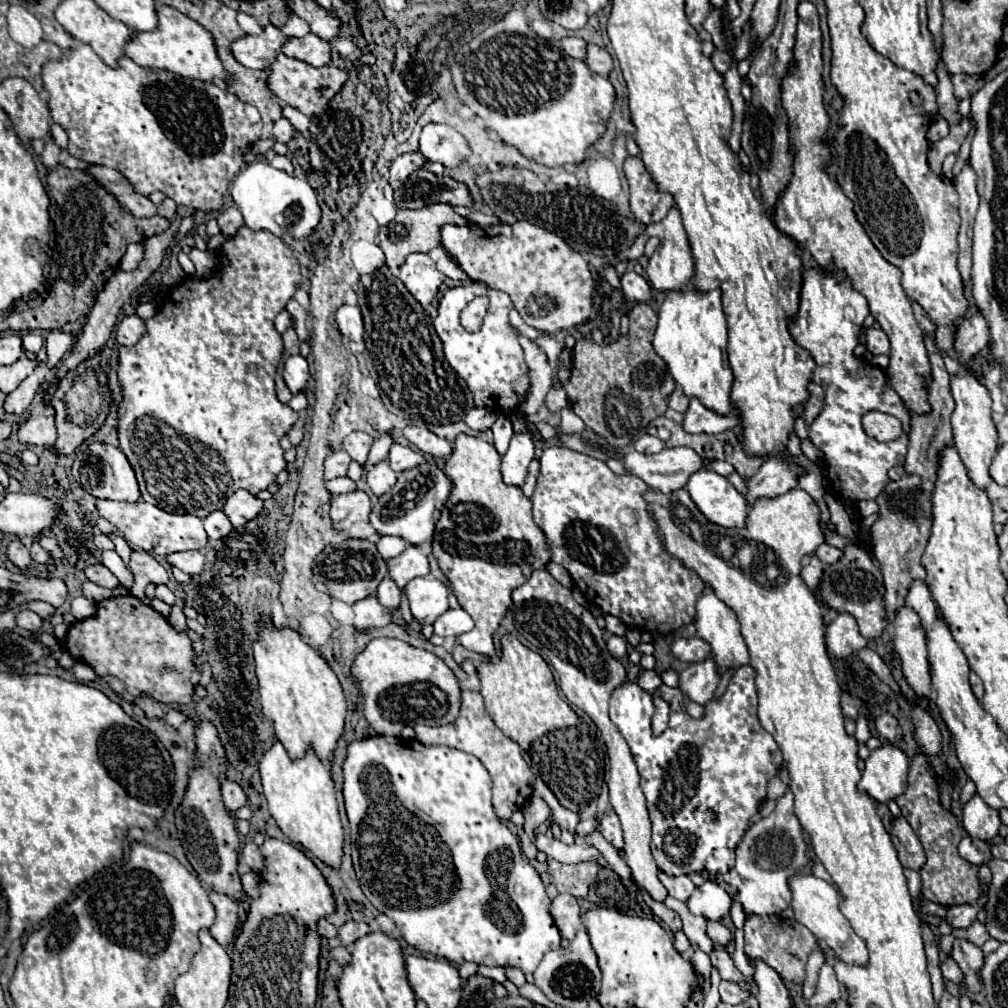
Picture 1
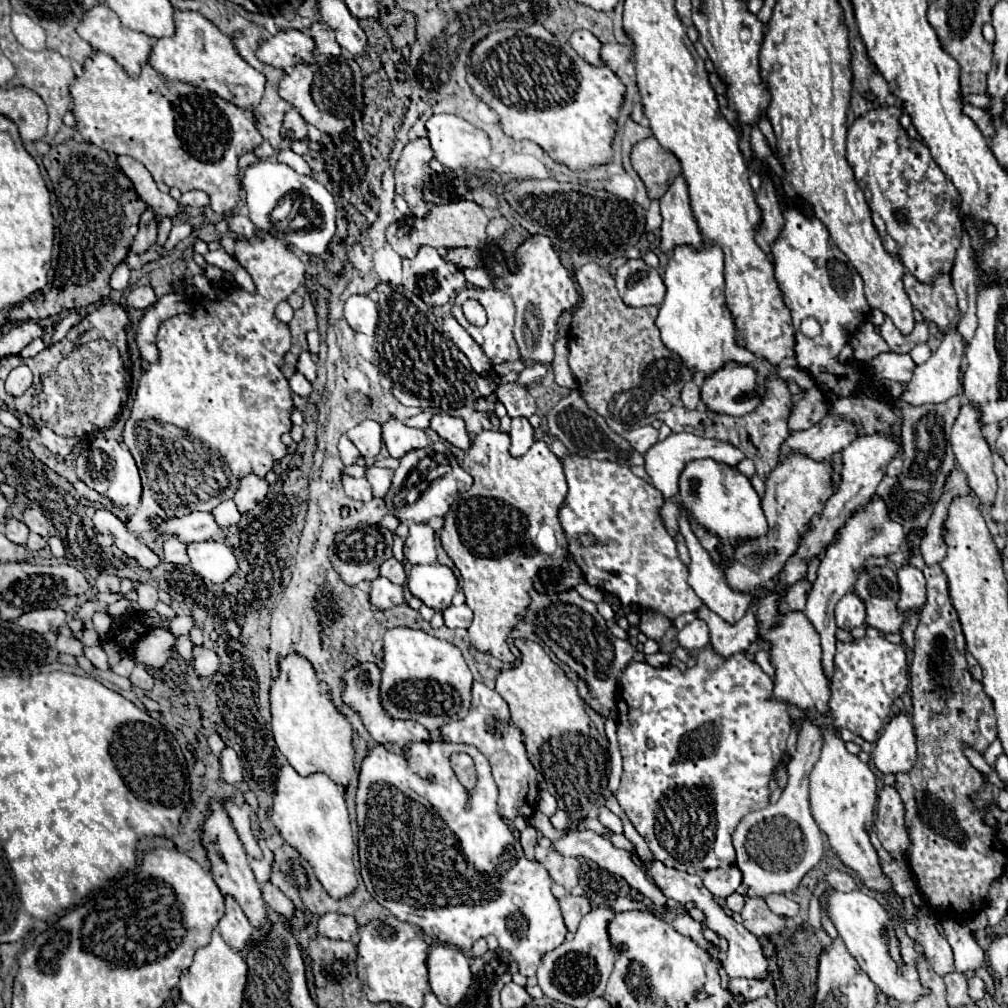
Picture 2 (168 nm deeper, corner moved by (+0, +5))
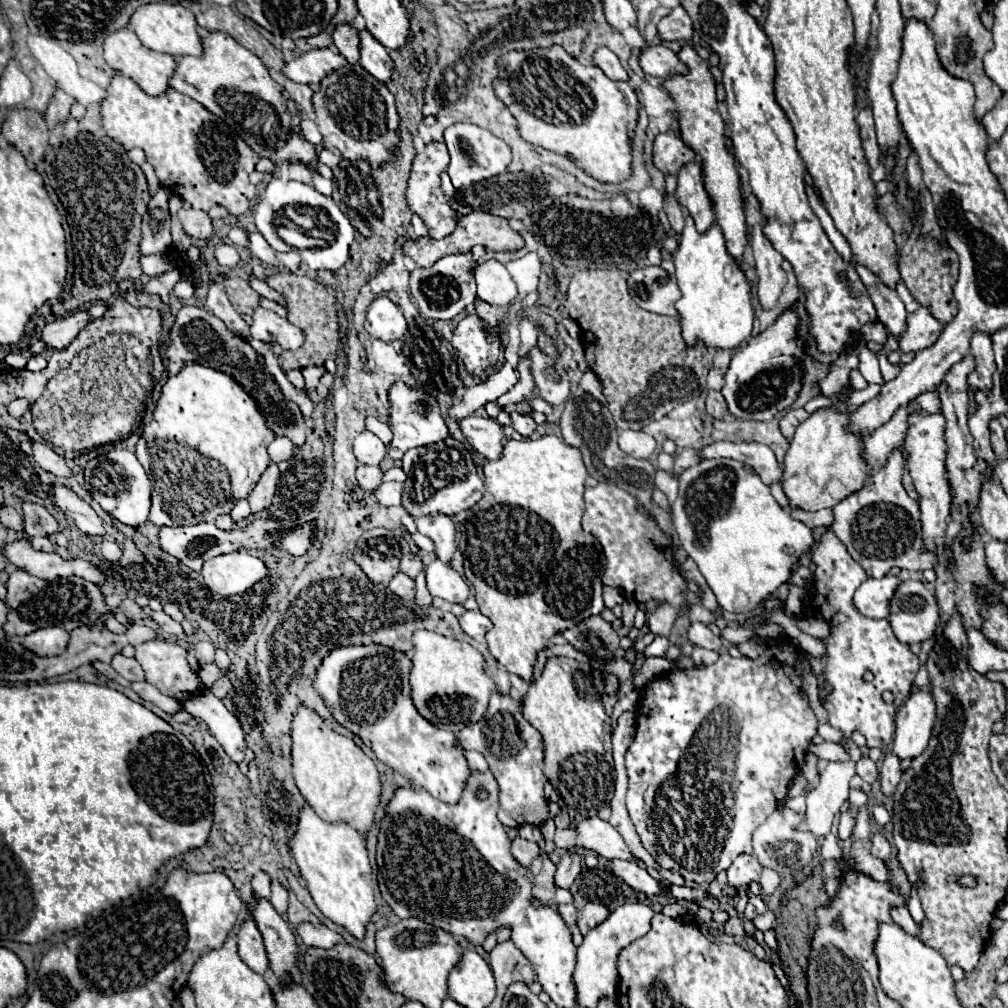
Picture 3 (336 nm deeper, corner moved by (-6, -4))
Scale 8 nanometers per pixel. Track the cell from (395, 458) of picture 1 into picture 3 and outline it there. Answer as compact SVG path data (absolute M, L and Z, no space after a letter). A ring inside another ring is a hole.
M397 382L389 392L389 402L391 402L391 432L393 432L393 440L389 444L389 456L393 460L401 460L409 448L437 444L449 436L445 420L439 414L439 404L435 394L425 394L421 390Z

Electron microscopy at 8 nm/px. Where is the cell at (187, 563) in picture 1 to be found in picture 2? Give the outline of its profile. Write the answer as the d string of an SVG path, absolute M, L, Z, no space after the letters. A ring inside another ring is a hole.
M217 541L191 543L189 557L193 571L215 585L225 583L239 569L233 549Z

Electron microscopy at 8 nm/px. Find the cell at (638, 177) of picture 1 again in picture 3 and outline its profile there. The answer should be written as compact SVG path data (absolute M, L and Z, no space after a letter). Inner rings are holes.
M677 130L663 132L663 134L659 134L655 138L655 144L653 144L653 164L665 176L667 174L677 176L681 166L685 166L689 162L695 162L695 160L697 160L695 152L681 142L681 136L679 136Z

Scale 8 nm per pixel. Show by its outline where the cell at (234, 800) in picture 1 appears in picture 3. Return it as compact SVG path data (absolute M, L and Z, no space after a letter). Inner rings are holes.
M203 690L199 696L181 702L180 705L183 711L201 718L209 726L211 734L217 738L233 762L241 762L245 758L243 728L217 696L213 696L209 690Z

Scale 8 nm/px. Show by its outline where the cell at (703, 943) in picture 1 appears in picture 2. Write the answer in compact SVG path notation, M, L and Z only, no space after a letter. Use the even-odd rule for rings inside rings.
M585 817L583 820L574 827L573 831L583 831L583 830L593 830L595 833L601 833L603 837L607 837L607 829L603 827L601 823L599 823L599 819L597 817Z

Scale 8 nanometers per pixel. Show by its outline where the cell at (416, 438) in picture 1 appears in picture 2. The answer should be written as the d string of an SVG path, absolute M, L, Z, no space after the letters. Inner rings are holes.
M435 415L431 419L431 429L443 439L449 441L451 445L467 451L473 443L463 417L455 417L455 415Z

